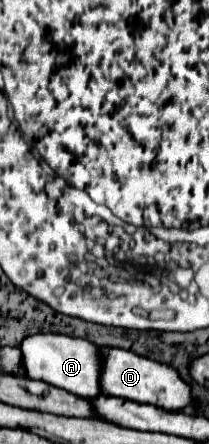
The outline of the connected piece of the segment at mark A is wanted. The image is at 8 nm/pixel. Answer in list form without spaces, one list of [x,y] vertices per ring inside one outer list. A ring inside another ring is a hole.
[[[34,334],[24,338],[20,344],[24,354],[24,366],[28,378],[48,382],[56,388],[68,390],[80,398],[98,398],[100,390],[100,370],[102,370],[102,350],[84,340],[84,338],[70,338],[64,334]]]

